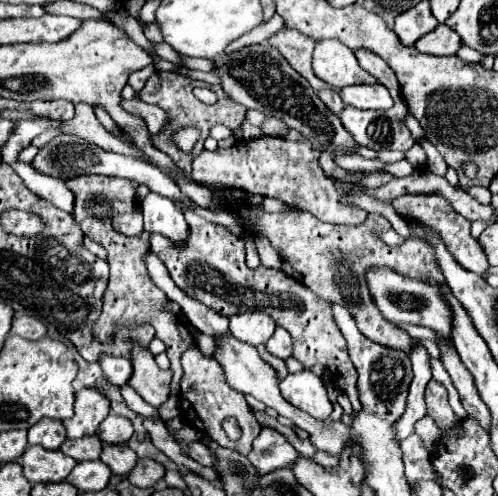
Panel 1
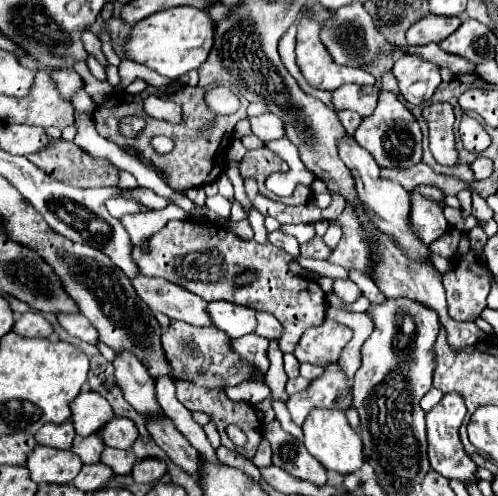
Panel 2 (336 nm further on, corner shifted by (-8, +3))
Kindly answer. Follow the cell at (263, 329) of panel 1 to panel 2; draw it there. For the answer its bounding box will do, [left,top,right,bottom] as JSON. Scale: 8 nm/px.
[208,301,256,339]

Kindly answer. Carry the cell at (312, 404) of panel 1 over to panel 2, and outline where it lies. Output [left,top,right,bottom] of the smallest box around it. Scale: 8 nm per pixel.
[304,409,364,475]

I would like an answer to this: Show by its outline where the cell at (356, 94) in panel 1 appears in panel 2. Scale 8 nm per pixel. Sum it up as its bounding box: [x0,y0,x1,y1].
[332,85,378,117]

